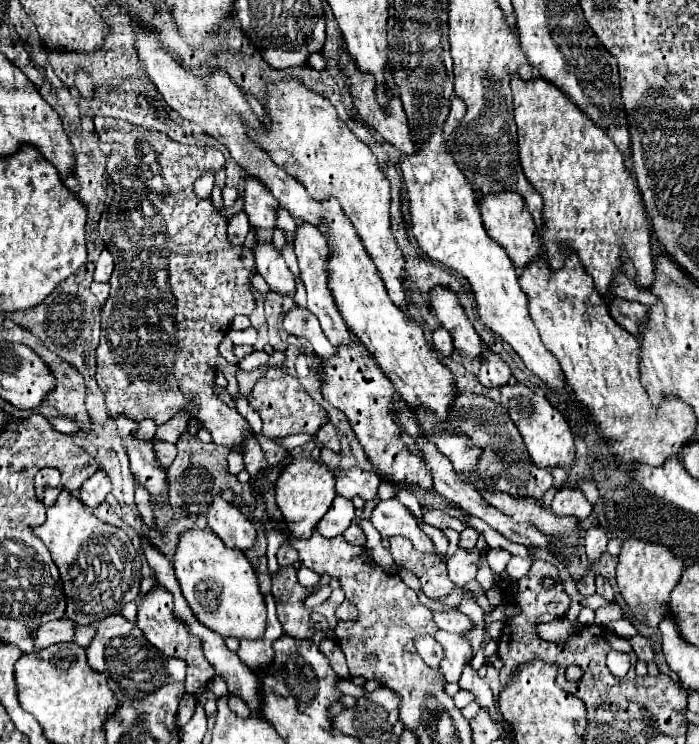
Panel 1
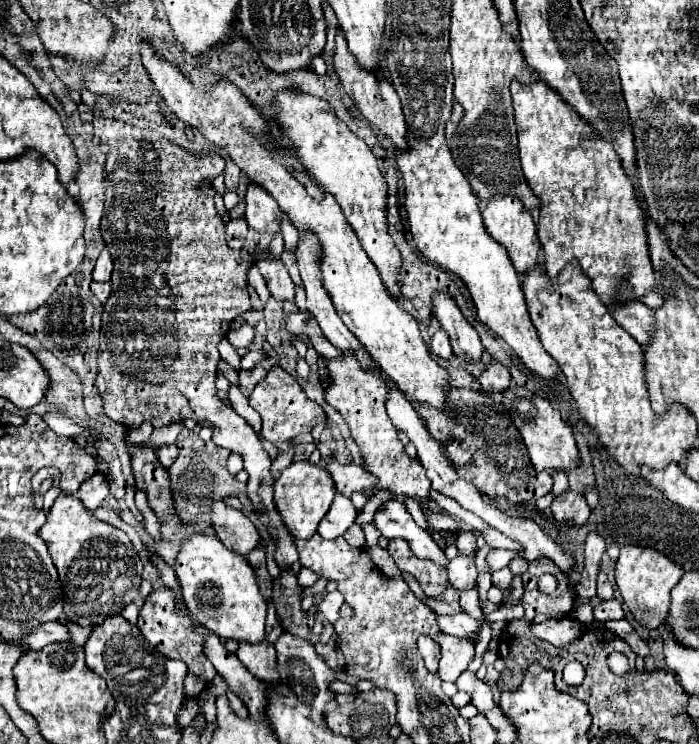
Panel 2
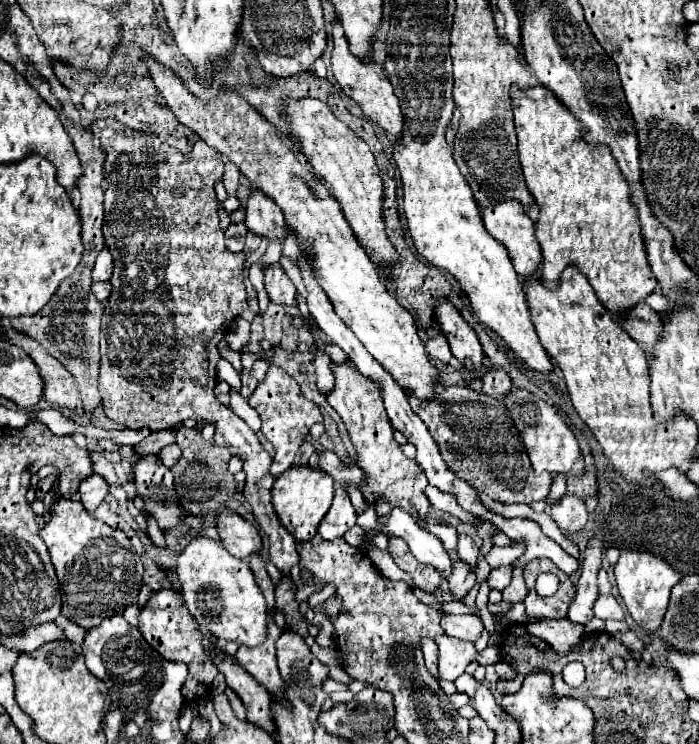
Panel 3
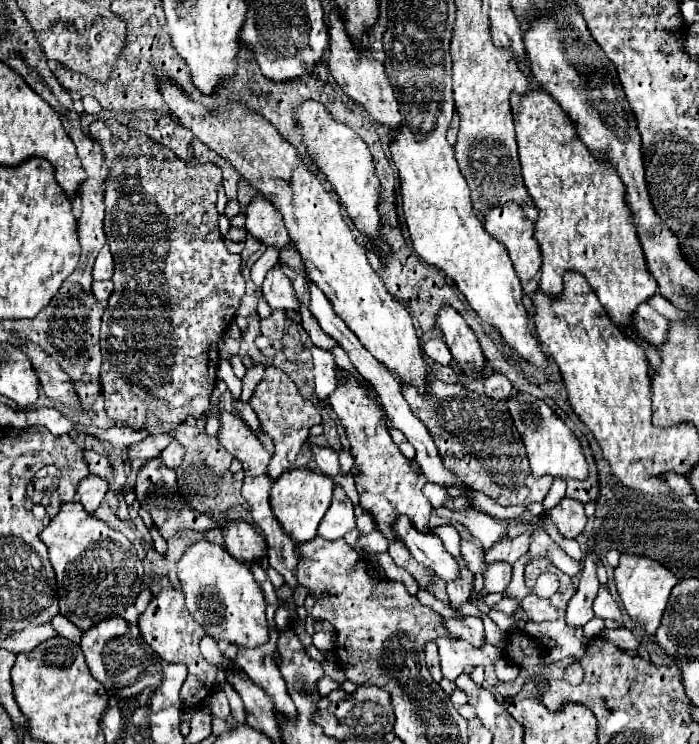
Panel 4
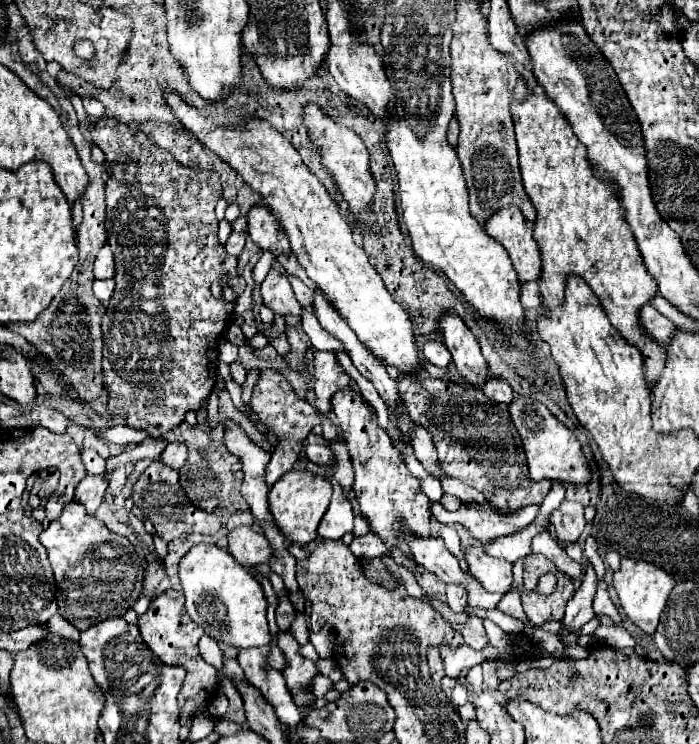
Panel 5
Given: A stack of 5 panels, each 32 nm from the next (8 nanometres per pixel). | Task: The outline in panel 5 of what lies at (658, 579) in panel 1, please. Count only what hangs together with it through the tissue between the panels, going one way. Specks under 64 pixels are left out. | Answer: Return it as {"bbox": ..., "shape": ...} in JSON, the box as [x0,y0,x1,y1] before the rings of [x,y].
{"bbox":[614,558,676,634],"shape":[[[622,558],[620,570],[614,572],[614,588],[620,596],[620,604],[624,608],[624,612],[628,614],[628,618],[642,628],[646,634],[654,634],[656,626],[660,622],[660,614],[666,606],[666,600],[670,596],[670,590],[674,588],[676,580],[672,574],[668,574],[666,570],[662,570],[660,566],[646,562],[646,560],[636,560],[636,558]]]}

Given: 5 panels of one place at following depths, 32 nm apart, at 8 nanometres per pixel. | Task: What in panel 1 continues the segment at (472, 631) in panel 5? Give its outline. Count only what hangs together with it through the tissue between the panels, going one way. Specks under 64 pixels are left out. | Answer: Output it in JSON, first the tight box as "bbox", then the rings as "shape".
{"bbox":[432,610,472,634],"shape":[[[446,610],[446,612],[432,612],[434,614],[434,622],[438,628],[454,632],[454,634],[462,634],[464,630],[468,630],[472,624],[470,620],[458,612],[458,610]]]}

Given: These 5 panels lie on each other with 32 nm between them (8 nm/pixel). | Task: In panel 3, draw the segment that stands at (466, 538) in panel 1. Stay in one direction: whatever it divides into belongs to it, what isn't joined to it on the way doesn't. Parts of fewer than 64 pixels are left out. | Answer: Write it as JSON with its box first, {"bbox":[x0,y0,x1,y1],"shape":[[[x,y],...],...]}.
{"bbox":[458,534,480,566],"shape":[[[460,534],[458,536],[458,556],[460,558],[464,558],[468,564],[476,566],[478,552],[480,552],[480,548],[476,546],[476,542],[474,542],[472,536],[468,536],[468,534]]]}

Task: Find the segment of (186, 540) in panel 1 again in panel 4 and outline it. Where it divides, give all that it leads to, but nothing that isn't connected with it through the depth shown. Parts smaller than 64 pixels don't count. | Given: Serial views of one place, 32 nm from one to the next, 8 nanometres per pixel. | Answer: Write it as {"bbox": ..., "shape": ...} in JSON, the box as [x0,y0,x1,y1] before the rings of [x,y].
{"bbox":[178,540,268,648],"shape":[[[198,540],[178,560],[178,578],[192,618],[214,638],[256,648],[268,640],[266,600],[246,562],[230,556],[220,544]]]}

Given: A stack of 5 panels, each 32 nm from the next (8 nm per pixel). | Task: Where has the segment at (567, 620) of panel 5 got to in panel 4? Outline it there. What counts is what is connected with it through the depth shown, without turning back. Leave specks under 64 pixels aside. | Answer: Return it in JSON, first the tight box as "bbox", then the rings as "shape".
{"bbox":[565,546,598,626],"shape":[[[596,546],[590,554],[586,554],[583,561],[582,572],[580,572],[580,582],[578,590],[568,602],[565,620],[572,626],[584,626],[593,617],[593,602],[598,594],[597,562],[598,552]]]}

